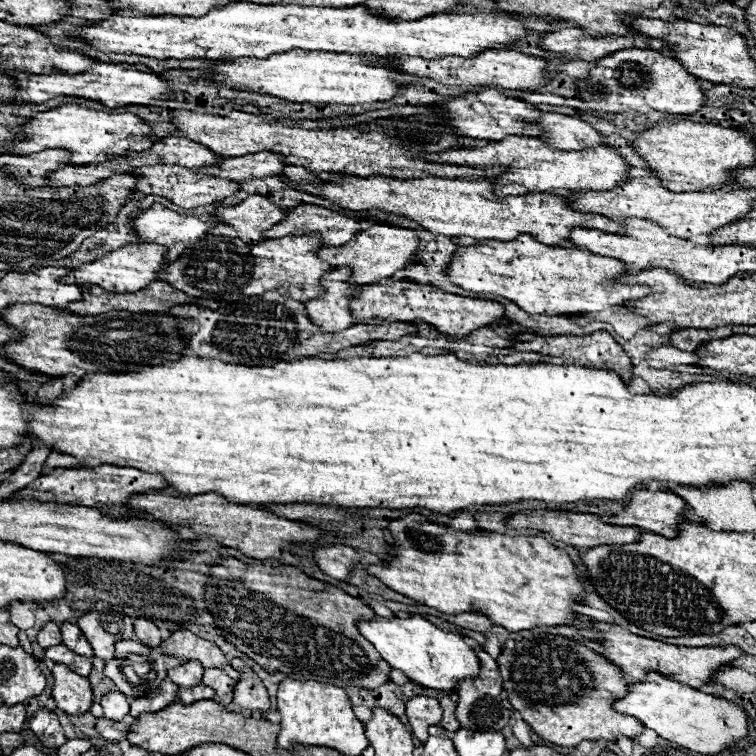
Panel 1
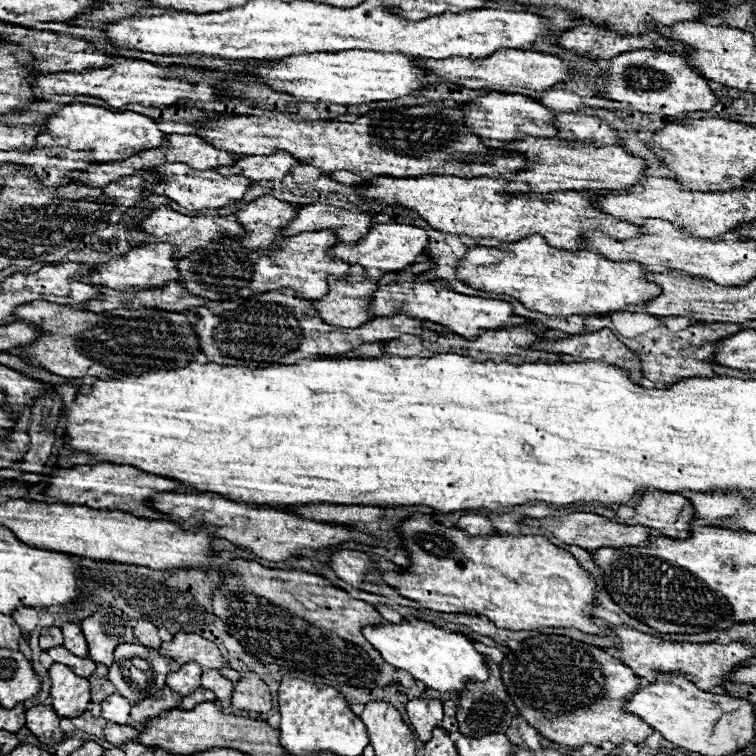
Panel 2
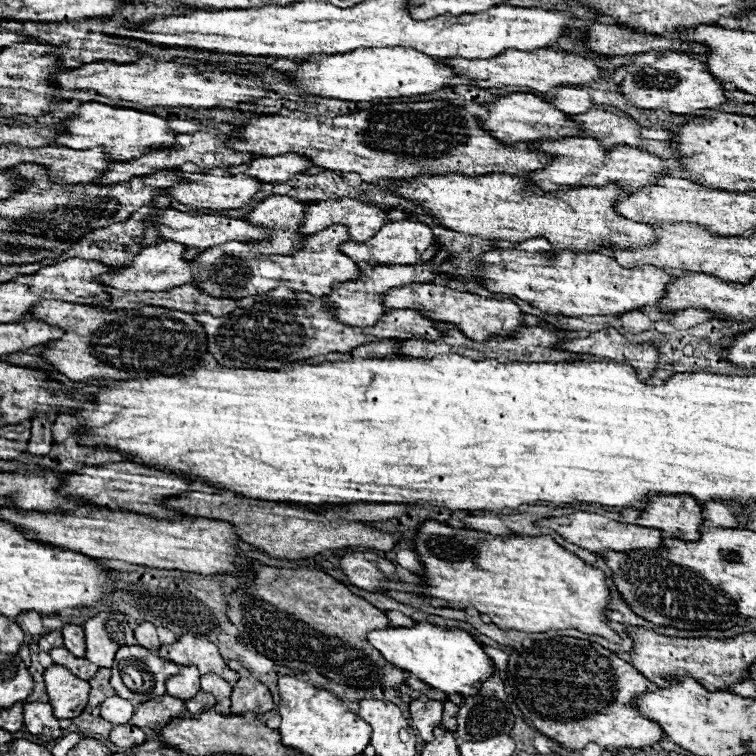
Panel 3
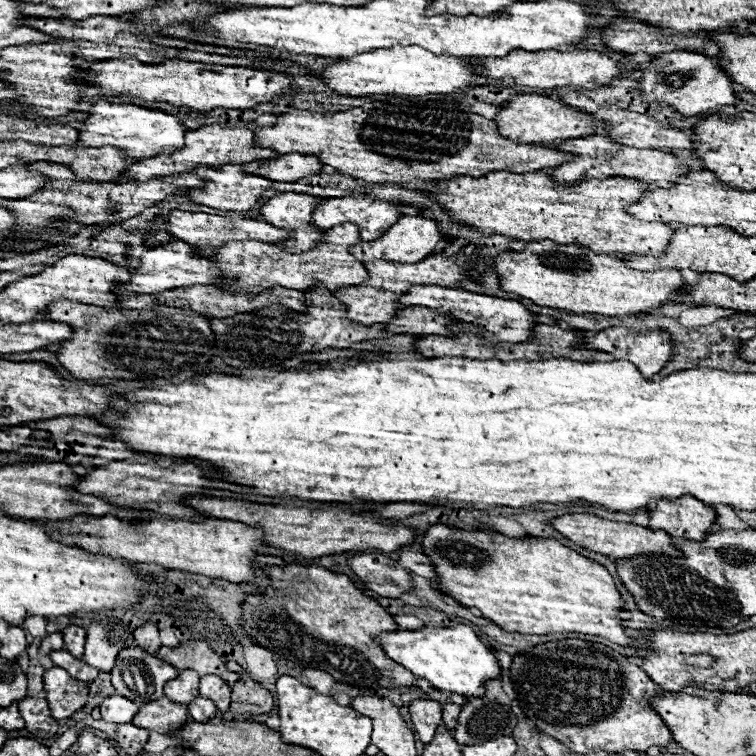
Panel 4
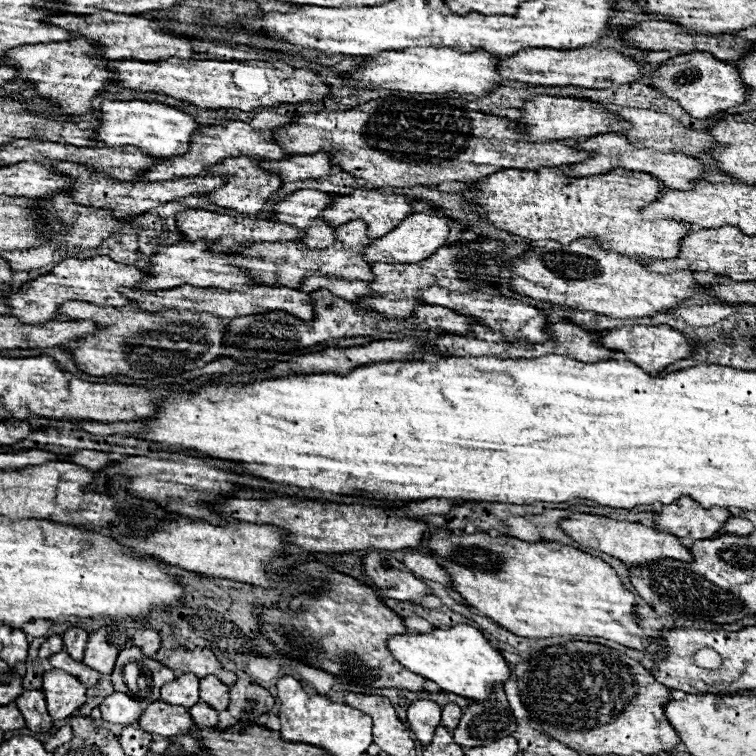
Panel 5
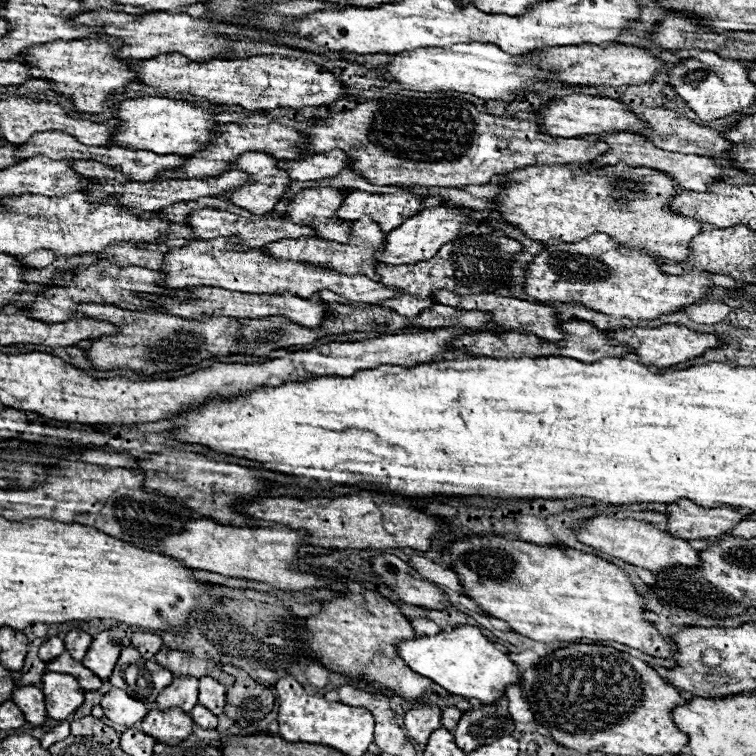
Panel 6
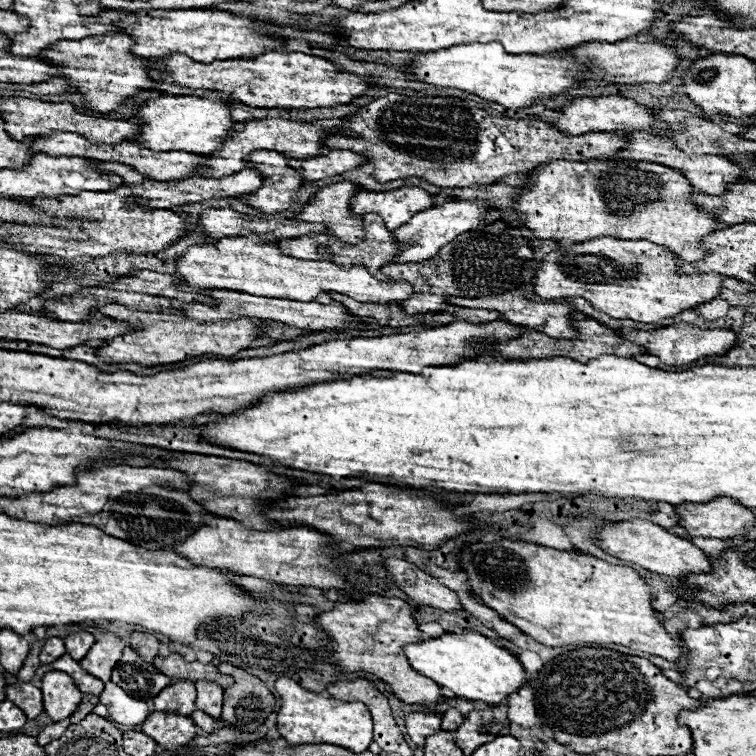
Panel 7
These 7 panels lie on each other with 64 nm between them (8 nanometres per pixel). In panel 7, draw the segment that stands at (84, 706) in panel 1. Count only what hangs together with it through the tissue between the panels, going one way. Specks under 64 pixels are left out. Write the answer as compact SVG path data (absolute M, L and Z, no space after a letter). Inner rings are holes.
M48 672L42 678L42 692L44 692L44 712L54 720L70 718L80 700L82 692L78 692L74 680L64 672Z

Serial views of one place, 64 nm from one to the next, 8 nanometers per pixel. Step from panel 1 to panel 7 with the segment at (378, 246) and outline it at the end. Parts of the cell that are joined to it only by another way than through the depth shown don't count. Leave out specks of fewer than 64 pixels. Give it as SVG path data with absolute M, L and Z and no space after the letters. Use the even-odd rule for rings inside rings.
M468 200L468 202L446 202L442 206L428 208L424 212L418 212L410 218L410 222L402 224L400 228L394 230L394 240L398 240L398 254L394 256L394 264L404 264L404 262L418 262L418 260L430 260L430 256L436 256L442 246L446 246L454 236L472 230L484 220L484 212L488 208L480 200Z

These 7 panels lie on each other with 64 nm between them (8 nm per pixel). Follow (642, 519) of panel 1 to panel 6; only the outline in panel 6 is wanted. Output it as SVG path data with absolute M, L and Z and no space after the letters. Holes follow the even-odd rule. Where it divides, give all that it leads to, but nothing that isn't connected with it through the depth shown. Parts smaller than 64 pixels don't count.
M676 500L668 506L668 526L666 530L684 540L702 540L702 538L720 538L730 534L732 528L746 516L742 516L732 506L720 508L702 508L692 500Z

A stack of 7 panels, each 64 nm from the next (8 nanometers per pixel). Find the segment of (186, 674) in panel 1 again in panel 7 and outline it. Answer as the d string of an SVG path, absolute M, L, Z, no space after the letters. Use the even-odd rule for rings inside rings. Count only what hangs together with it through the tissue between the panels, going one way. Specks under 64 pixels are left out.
M174 680L154 698L154 710L190 716L194 712L196 686L192 680Z

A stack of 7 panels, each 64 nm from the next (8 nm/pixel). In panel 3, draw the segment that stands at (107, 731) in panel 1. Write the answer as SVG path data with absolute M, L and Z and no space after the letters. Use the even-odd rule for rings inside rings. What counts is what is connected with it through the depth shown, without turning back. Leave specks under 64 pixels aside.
M122 724L122 726L114 726L110 730L110 742L116 744L120 750L128 750L132 746L138 746L142 744L146 738L146 734L140 730L140 728L134 728L130 724Z

